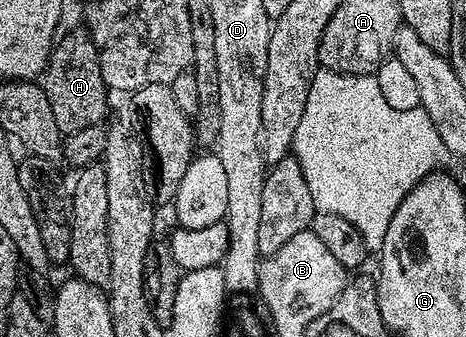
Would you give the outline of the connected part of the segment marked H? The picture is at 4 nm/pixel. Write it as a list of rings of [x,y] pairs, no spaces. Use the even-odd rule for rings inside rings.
[[[79,27],[70,29],[61,40],[59,37],[53,43],[42,73],[46,102],[50,102],[54,122],[58,122],[61,133],[64,134],[82,130],[91,124],[100,124],[103,121],[106,100],[110,97],[109,89],[104,86],[94,42],[88,37],[87,27]]]

